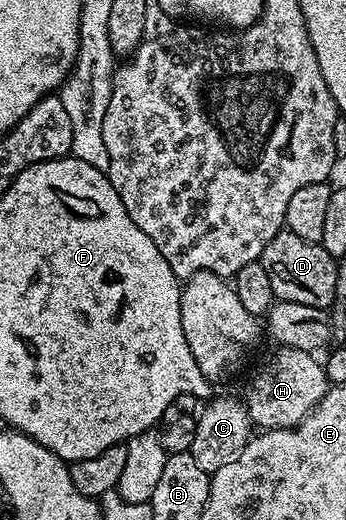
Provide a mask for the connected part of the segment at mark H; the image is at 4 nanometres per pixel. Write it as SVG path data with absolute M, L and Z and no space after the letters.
M283 347L277 351L251 378L244 395L250 423L258 430L294 428L318 405L320 398L324 398L328 387L323 361L315 353Z

